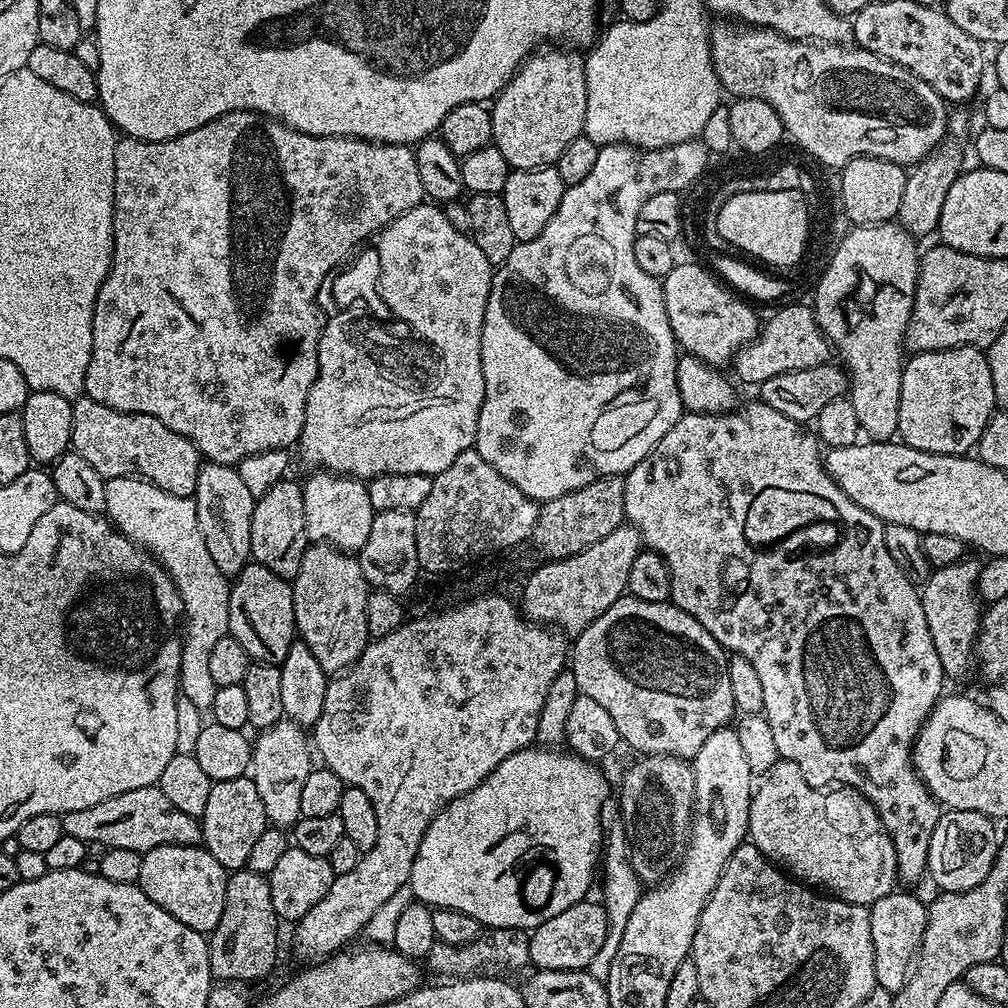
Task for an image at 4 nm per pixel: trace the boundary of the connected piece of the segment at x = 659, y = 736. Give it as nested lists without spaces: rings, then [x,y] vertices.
[[[629,594],[621,596],[618,602],[614,602],[614,606],[610,606],[610,610],[606,610],[594,622],[590,622],[590,626],[586,626],[586,630],[582,630],[580,635],[575,637],[570,648],[570,671],[578,682],[580,695],[594,698],[594,702],[600,703],[610,713],[610,718],[614,718],[614,726],[618,726],[621,741],[625,745],[629,744],[636,754],[691,758],[698,754],[698,750],[702,750],[702,742],[706,742],[710,734],[714,734],[720,728],[729,727],[737,715],[734,693],[730,691],[728,656],[725,649],[720,647],[720,643],[695,618],[671,602],[659,604],[658,602],[640,601],[638,597]]]

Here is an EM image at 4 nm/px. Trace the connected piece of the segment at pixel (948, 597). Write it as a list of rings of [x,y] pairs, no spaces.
[[[965,558],[945,568],[937,568],[924,581],[920,592],[922,610],[926,614],[926,626],[930,630],[930,638],[934,642],[934,651],[937,652],[938,662],[942,662],[942,670],[949,681],[962,679],[967,674],[968,667],[971,664],[973,667],[974,664],[976,635],[980,632],[982,619],[982,600],[977,593],[981,567],[981,561]]]

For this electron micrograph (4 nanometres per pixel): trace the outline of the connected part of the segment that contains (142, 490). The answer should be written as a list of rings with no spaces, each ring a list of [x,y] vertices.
[[[110,476],[105,479],[106,486],[106,516],[126,538],[130,538],[136,547],[144,549],[148,555],[154,557],[168,572],[174,582],[178,594],[184,603],[186,617],[186,631],[182,639],[182,662],[180,663],[179,691],[197,708],[207,713],[214,702],[217,686],[210,674],[210,649],[218,643],[218,638],[229,635],[230,622],[230,580],[218,570],[214,558],[210,558],[210,550],[206,550],[206,542],[202,538],[202,530],[198,530],[198,514],[196,501],[191,496],[170,494],[149,480],[142,480],[138,476]]]

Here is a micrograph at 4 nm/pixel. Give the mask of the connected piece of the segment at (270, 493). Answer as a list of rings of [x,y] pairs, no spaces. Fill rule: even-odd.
[[[292,478],[282,479],[270,486],[266,494],[256,497],[254,514],[250,518],[251,559],[266,566],[266,570],[274,570],[274,574],[289,582],[296,579],[304,552],[310,546],[306,530],[306,509],[302,507],[303,493],[303,487],[299,483],[295,484]]]

